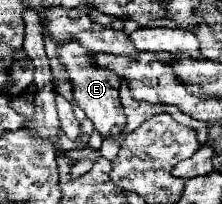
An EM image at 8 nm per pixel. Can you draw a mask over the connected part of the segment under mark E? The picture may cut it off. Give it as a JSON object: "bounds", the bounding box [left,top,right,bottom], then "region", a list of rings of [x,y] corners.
{"bounds":[59,41,127,139],"region":[[[67,41],[67,43],[59,45],[59,59],[65,65],[67,77],[73,81],[73,97],[75,97],[75,101],[85,111],[87,119],[93,121],[95,131],[103,139],[109,139],[109,137],[113,137],[111,129],[115,125],[121,129],[121,133],[123,133],[123,129],[127,125],[127,117],[123,113],[123,105],[121,105],[121,99],[119,99],[121,81],[119,81],[119,77],[113,71],[99,69],[99,67],[91,65],[89,57],[91,57],[89,51],[85,51],[83,45],[77,45],[77,41]]]}

